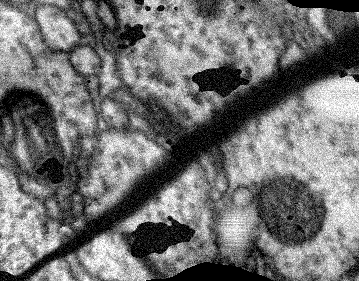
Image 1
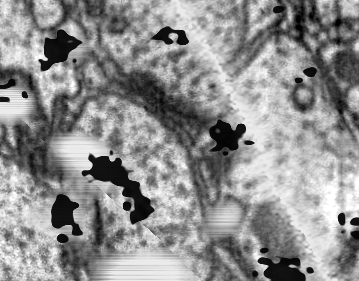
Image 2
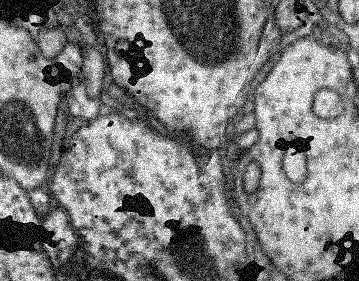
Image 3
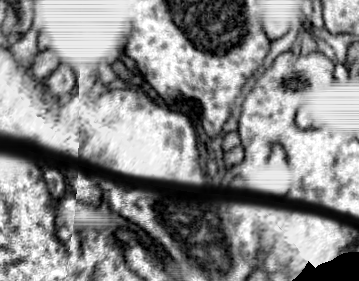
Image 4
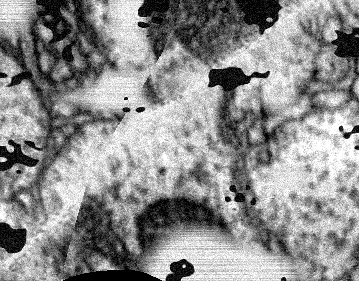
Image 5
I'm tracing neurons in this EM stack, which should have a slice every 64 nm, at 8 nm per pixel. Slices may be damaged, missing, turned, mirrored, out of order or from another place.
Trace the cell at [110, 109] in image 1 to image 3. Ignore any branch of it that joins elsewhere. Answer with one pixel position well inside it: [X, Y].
[94, 66]

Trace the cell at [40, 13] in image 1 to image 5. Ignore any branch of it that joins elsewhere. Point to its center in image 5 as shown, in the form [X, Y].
[46, 60]

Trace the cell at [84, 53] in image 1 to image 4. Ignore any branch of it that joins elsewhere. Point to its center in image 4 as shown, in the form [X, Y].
[62, 79]

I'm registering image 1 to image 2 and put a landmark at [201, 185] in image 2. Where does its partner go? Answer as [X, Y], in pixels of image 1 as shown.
[207, 162]

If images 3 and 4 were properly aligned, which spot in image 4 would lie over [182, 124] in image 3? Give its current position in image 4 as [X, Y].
[183, 101]

